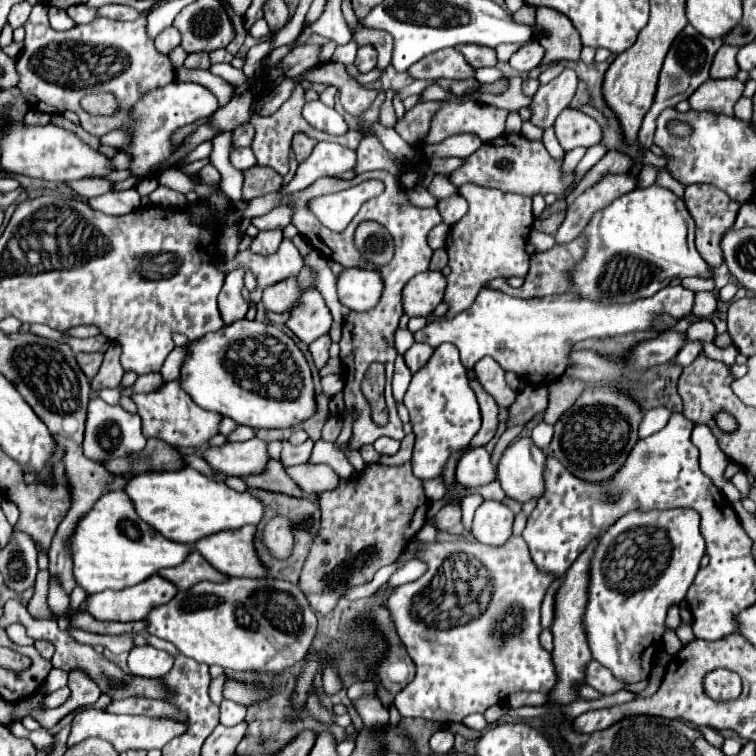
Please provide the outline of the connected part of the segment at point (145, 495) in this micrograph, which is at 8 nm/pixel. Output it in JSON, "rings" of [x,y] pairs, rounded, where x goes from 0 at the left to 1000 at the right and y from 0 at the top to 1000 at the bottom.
{"rings":[[[253,618],[237,623],[179,628],[168,636],[165,652],[171,655],[181,681],[192,692],[218,708],[218,713],[234,718],[255,721],[271,708],[282,708],[300,700],[316,700],[329,692],[340,694],[348,684],[348,668],[335,655],[329,655],[329,649],[313,652],[298,639],[290,639]]]}

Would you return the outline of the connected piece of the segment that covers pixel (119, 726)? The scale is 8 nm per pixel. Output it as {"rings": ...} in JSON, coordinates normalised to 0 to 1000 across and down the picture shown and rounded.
{"rings":[[[123,935],[110,938],[104,943],[99,943],[97,959],[94,959],[94,972],[89,985],[97,988],[102,983],[107,983],[115,975],[131,975],[144,980],[157,996],[168,993],[168,991],[213,991],[218,983],[224,983],[224,978],[231,978],[234,972],[245,970],[245,959],[239,956],[229,956],[224,951],[200,951],[200,948],[176,948],[176,946],[149,946],[142,940],[128,940]]]}

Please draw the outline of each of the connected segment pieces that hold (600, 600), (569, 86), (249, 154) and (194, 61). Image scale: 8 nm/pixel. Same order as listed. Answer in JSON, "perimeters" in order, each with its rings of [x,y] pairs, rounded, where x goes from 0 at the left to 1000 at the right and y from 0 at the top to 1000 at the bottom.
{"perimeters":[[[[866,673],[856,679],[837,676],[821,684],[792,713],[787,734],[779,745],[779,782],[771,832],[784,872],[803,882],[813,898],[824,903],[845,903],[861,893],[861,880],[874,861],[882,808],[906,792],[906,784],[925,755],[925,742],[930,734],[933,713],[925,702],[925,681],[917,673]]],[[[747,91],[739,102],[726,107],[724,112],[716,112],[713,120],[705,126],[702,136],[702,163],[708,163],[716,171],[724,171],[734,163],[737,152],[753,142],[761,120],[763,120],[763,97],[758,91]]],[[[329,194],[311,197],[311,200],[306,200],[306,218],[313,221],[316,226],[324,226],[324,224],[340,218],[340,210],[337,210],[337,205],[335,205],[335,200]]],[[[263,67],[263,70],[253,70],[247,73],[245,78],[245,89],[263,89],[263,91],[274,91],[279,83],[276,83],[276,70],[271,67]]]]}

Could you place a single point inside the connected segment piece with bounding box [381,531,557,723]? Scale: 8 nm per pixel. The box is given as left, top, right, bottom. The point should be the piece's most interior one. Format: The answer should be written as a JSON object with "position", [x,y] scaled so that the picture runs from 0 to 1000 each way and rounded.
{"position":[608,886]}

